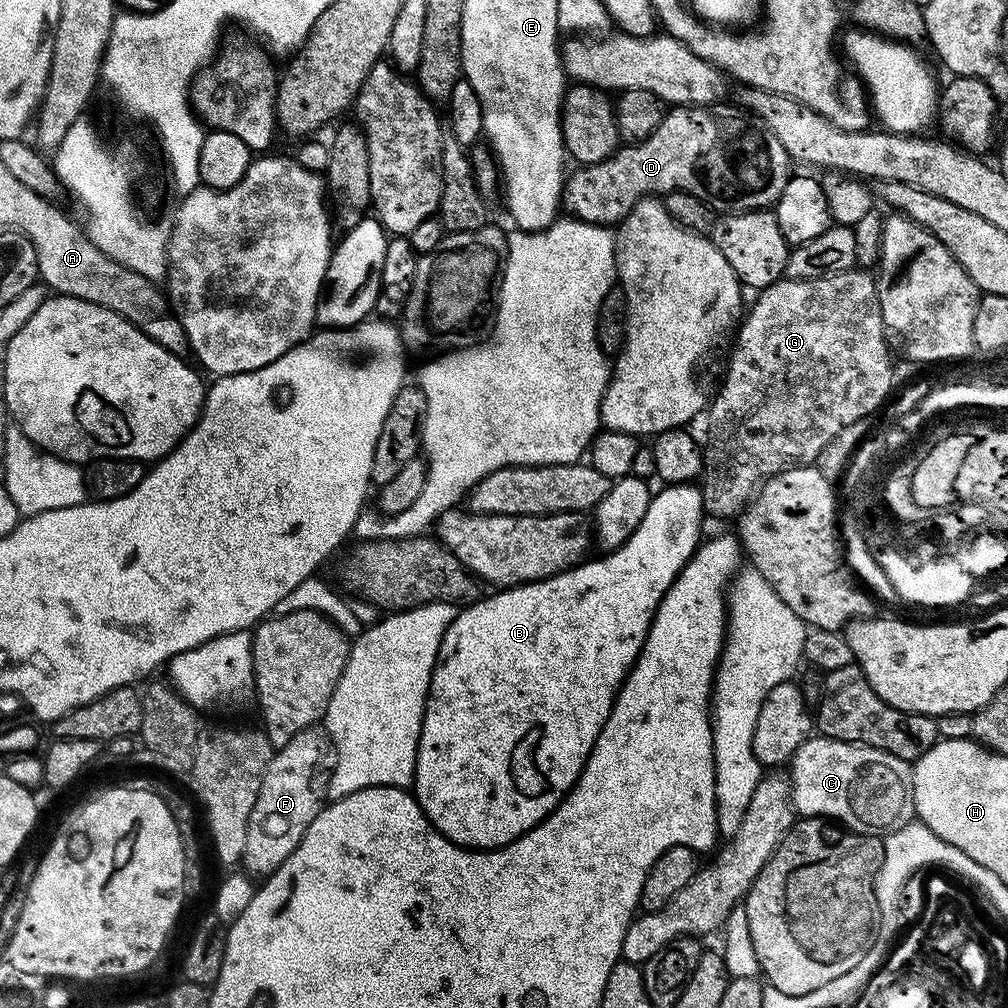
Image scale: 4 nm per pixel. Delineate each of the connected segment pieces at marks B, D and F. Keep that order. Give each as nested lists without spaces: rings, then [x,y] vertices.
[[[690,483],[664,486],[661,489],[661,492],[657,491],[653,495],[646,510],[646,518],[638,522],[634,534],[630,534],[628,541],[620,548],[600,554],[604,556],[598,557],[597,560],[585,559],[575,568],[567,568],[566,571],[556,576],[547,576],[544,580],[535,580],[533,584],[518,584],[493,591],[496,592],[493,596],[485,595],[476,603],[461,607],[454,622],[446,630],[430,678],[428,701],[424,703],[422,730],[416,751],[414,795],[428,822],[458,847],[491,850],[514,842],[530,829],[537,828],[576,785],[576,779],[582,774],[594,750],[594,742],[598,742],[598,734],[602,734],[602,726],[606,726],[606,718],[610,718],[616,694],[640,656],[662,598],[670,590],[673,582],[680,577],[680,571],[686,567],[688,560],[702,543],[700,523],[705,522],[706,515],[699,487],[695,483]]]
[[[724,103],[669,107],[658,130],[654,130],[650,138],[637,144],[617,147],[602,162],[577,167],[577,172],[569,171],[564,181],[564,191],[560,193],[563,211],[571,219],[587,224],[616,226],[627,218],[639,200],[660,198],[670,192],[694,194],[694,198],[706,202],[716,214],[771,209],[793,175],[793,161],[786,154],[782,142],[778,142],[776,135],[764,127],[754,113],[743,106],[735,108],[732,104]]]
[[[313,726],[302,730],[302,734],[294,734],[286,746],[275,749],[272,753],[272,760],[266,766],[266,774],[262,778],[262,786],[258,790],[258,798],[254,802],[254,810],[250,814],[248,823],[248,837],[246,838],[246,850],[242,861],[242,868],[245,873],[253,877],[267,878],[273,872],[277,872],[294,854],[294,850],[302,842],[310,822],[319,814],[321,808],[325,807],[328,800],[328,783],[332,772],[336,769],[336,747],[332,739],[328,737],[323,727]]]

